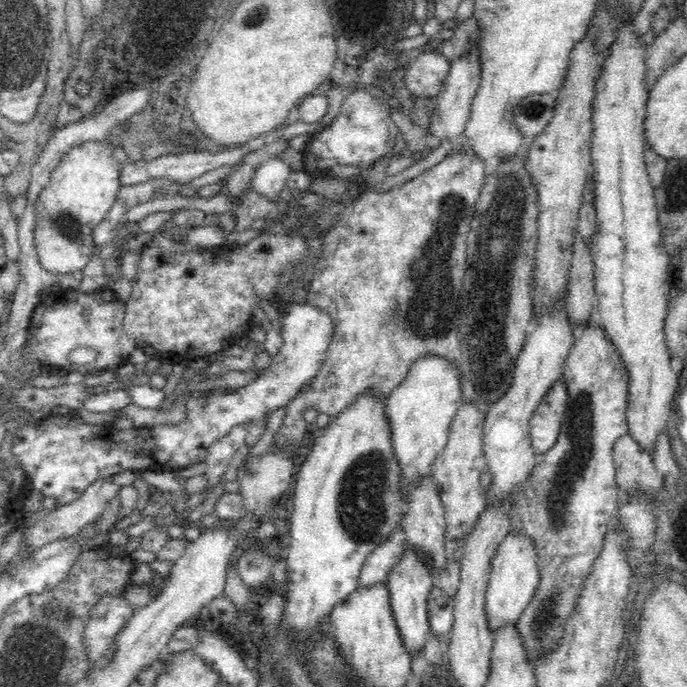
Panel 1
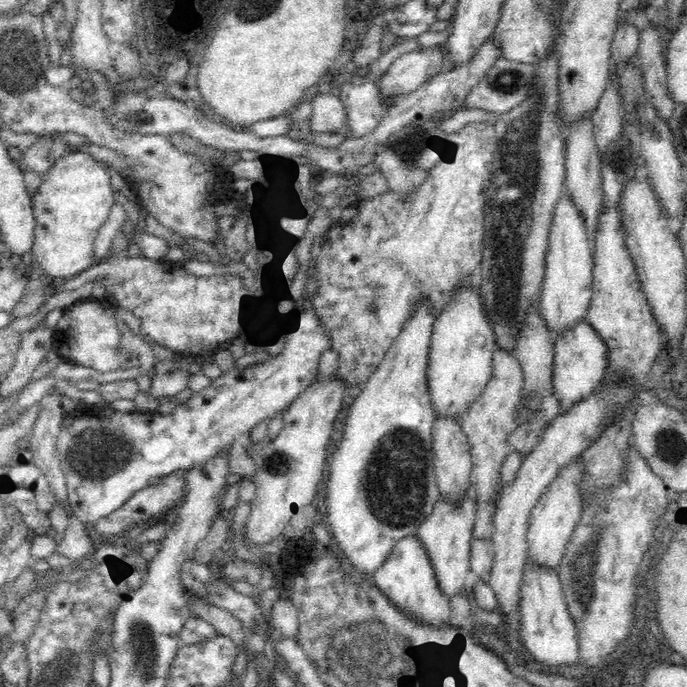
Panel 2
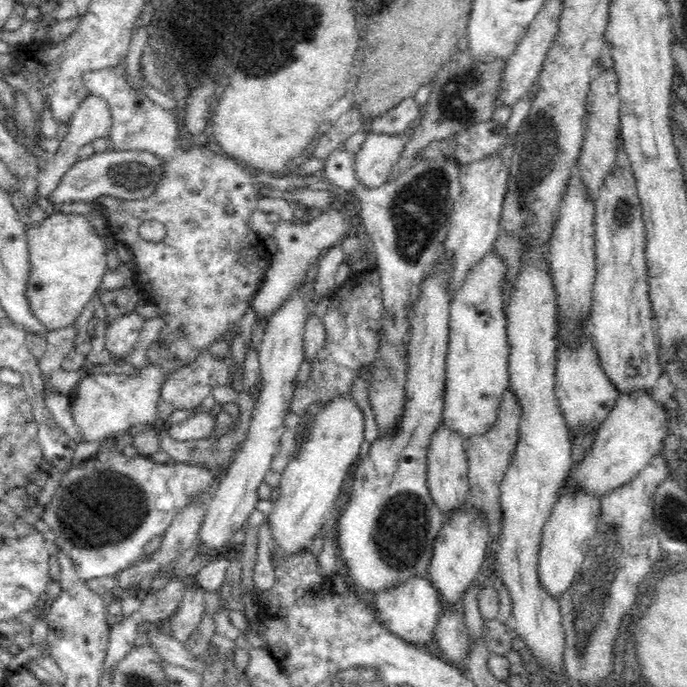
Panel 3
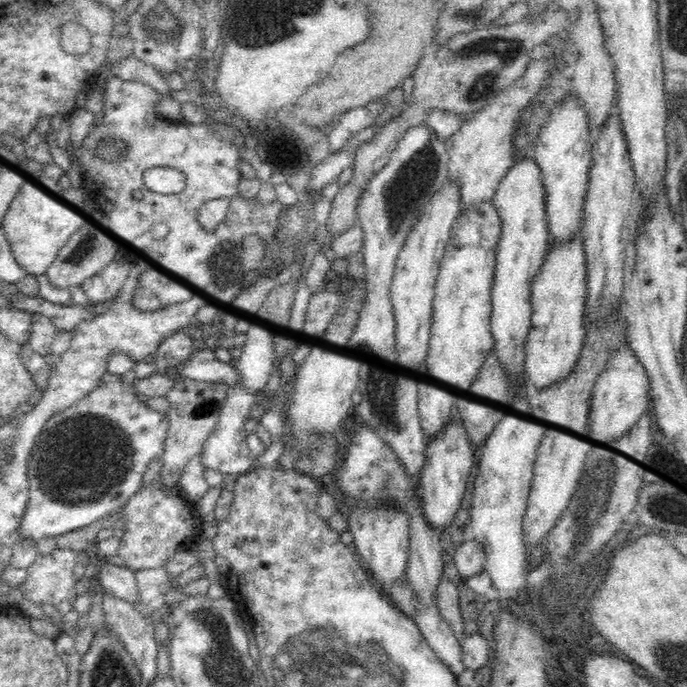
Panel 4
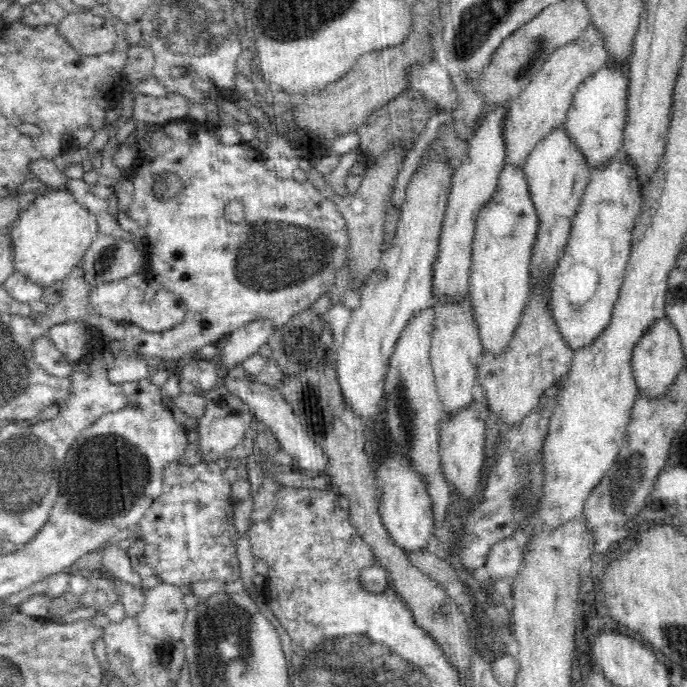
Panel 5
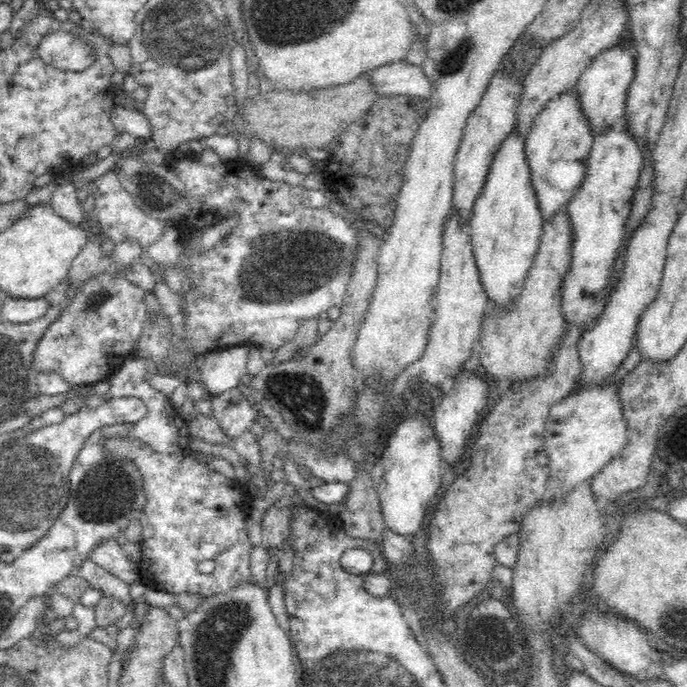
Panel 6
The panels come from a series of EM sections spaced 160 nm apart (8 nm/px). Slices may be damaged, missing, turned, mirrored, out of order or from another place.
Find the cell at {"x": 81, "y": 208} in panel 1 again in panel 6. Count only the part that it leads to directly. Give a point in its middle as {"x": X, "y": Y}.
{"x": 29, "y": 260}

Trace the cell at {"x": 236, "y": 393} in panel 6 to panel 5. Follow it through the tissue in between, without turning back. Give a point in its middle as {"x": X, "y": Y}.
{"x": 227, "y": 419}

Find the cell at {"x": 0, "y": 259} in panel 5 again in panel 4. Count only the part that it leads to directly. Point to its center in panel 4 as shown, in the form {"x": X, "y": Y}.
{"x": 8, "y": 179}

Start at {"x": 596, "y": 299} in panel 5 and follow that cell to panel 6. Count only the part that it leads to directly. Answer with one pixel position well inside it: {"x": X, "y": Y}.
{"x": 599, "y": 212}

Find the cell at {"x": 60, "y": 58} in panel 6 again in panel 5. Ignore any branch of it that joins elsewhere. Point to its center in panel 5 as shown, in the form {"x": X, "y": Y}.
{"x": 89, "y": 34}

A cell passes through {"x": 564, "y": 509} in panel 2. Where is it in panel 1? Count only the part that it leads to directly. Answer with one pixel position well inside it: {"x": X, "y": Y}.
{"x": 514, "y": 570}

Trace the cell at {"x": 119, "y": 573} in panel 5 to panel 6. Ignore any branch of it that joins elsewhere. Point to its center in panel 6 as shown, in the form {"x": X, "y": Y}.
{"x": 109, "y": 555}

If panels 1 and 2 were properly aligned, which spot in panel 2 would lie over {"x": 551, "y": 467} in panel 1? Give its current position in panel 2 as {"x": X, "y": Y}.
{"x": 576, "y": 438}

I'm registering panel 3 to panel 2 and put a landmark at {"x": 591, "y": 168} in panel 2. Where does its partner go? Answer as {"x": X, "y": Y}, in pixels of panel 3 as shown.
{"x": 593, "y": 224}

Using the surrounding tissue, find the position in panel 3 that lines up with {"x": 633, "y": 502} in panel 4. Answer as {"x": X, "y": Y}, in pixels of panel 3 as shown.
{"x": 654, "y": 529}

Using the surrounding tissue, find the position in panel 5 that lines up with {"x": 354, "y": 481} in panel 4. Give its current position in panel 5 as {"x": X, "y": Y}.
{"x": 376, "y": 495}

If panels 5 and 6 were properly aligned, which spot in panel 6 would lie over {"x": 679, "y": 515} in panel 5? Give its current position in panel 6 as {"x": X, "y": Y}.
{"x": 680, "y": 514}

